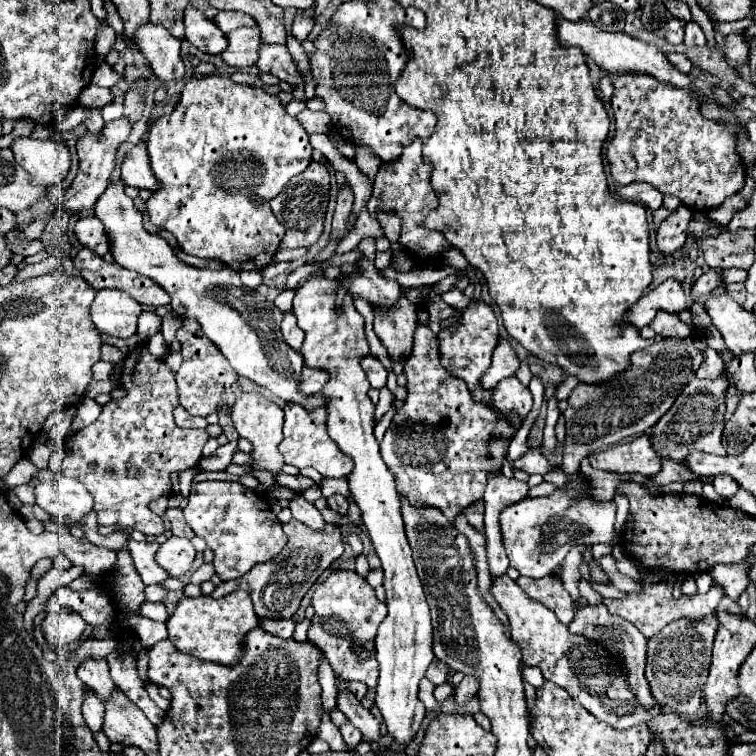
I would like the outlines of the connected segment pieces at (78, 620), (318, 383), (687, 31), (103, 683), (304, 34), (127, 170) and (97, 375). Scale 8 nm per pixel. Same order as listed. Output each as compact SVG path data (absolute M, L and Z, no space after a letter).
M62 608L60 612L52 612L44 618L42 622L44 628L44 636L50 644L62 648L66 644L78 642L86 630L86 622L84 618L74 612L72 608Z
M304 366L302 370L302 380L300 380L300 388L302 392L308 392L308 394L318 394L324 384L328 382L328 372L320 370L320 368L308 368Z
M688 20L686 28L684 28L684 44L694 46L694 44L704 44L704 42L706 42L706 38L704 38L702 28L694 20Z
M84 660L84 664L80 664L78 668L78 676L98 696L102 704L106 704L116 692L116 684L110 678L110 668L106 660Z
M298 10L296 18L292 22L292 34L302 42L302 40L308 38L308 34L310 34L312 28L314 28L314 18L304 16L304 10Z
M138 142L130 152L126 152L124 162L122 162L122 180L128 186L138 186L146 190L156 190L158 182L152 176L150 164L148 164L148 154L144 148L144 142Z
M100 360L100 362L96 362L94 364L94 380L108 380L110 378L110 372L112 372L112 364L110 362L104 362L104 360Z

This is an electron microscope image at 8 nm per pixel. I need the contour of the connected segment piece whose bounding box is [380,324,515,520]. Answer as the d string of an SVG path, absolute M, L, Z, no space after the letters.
M416 326L414 348L410 358L406 360L404 374L408 378L408 398L404 402L404 408L398 410L398 414L394 416L394 422L386 432L384 440L380 442L380 454L396 476L396 488L400 494L408 496L412 504L438 506L448 516L448 520L454 520L458 512L482 498L488 473L501 472L515 430L508 420L498 418L492 408L472 400L464 380L448 374L442 368L438 354L438 338L428 326Z

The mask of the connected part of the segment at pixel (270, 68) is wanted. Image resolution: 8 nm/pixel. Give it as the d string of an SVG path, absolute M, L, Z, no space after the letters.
M260 44L258 50L258 62L256 62L260 72L268 72L278 76L280 80L300 86L306 82L306 76L298 70L296 62L292 60L290 52L286 46L272 46L272 44Z

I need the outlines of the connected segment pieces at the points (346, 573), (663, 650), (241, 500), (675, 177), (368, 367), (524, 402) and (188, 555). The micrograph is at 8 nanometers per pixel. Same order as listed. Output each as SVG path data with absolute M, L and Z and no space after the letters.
M334 570L312 596L314 618L308 628L308 640L316 644L328 658L336 676L344 680L364 682L376 688L378 660L376 660L376 632L386 616L386 604L374 596L374 588L356 570Z
M716 614L704 616L704 620L678 620L668 624L662 632L648 640L648 664L646 664L646 680L650 684L654 700L680 716L696 714L702 696L704 684L710 668L712 642L718 628Z
M204 480L192 486L190 490L190 498L188 498L188 506L184 508L184 518L188 522L188 526L196 532L196 536L204 538L208 542L208 548L214 550L214 568L216 574L226 582L232 578L240 578L244 576L254 564L272 560L286 544L286 536L282 532L282 524L276 518L276 514L270 510L268 500L260 494L256 494L254 490L246 488L242 482L238 480Z
M620 74L612 76L614 94L612 94L612 110L614 110L614 136L606 148L610 174L616 184L630 184L630 182L648 182L658 188L662 194L676 196L682 200L684 206L706 212L710 208L720 206L728 196L736 194L746 180L746 168L742 166L740 156L734 150L734 134L724 126L704 120L698 110L698 102L676 88L674 84L664 84L654 76L644 74Z
M366 356L362 360L362 368L364 368L364 372L366 372L368 382L370 382L372 388L382 388L386 384L388 372L386 372L386 368L374 356Z
M516 376L504 378L494 388L494 406L502 412L514 410L522 420L532 410L532 392Z
M168 538L160 550L156 552L156 562L170 572L170 576L180 576L186 574L194 562L196 550L188 538Z

